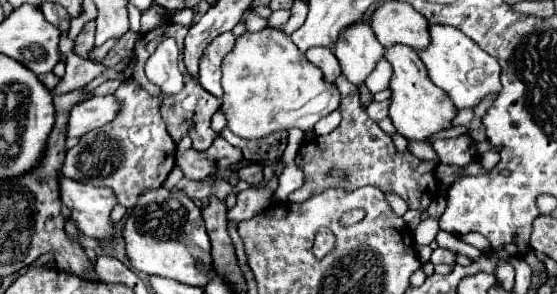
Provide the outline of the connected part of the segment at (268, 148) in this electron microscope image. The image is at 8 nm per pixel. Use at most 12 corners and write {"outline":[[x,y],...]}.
{"outline":[[221,131],[231,145],[243,151],[249,163],[281,159],[287,133],[279,131],[249,141]]}

